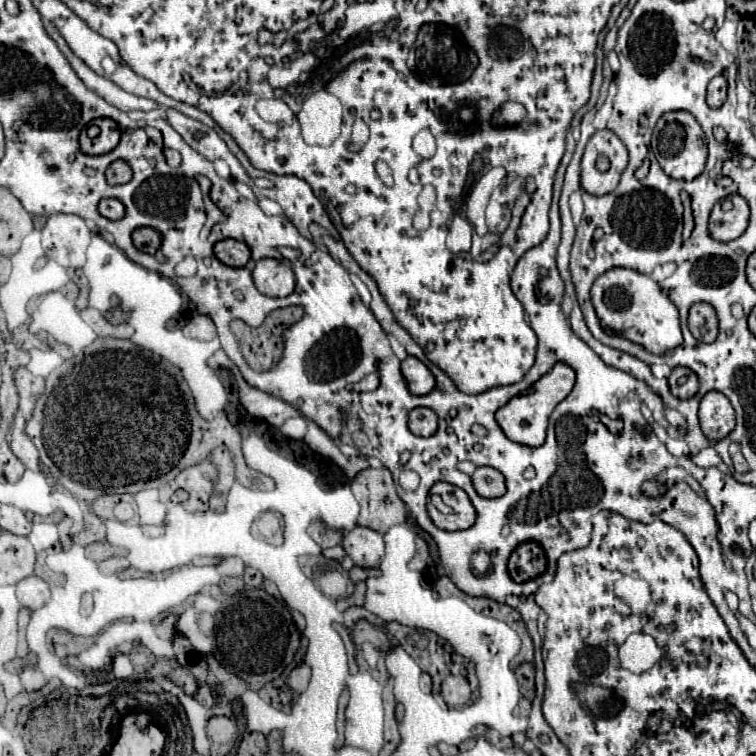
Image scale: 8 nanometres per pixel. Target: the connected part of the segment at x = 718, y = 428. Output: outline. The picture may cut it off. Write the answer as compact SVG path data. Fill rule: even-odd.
M715 390L707 392L699 406L699 422L709 440L717 442L725 438L735 428L735 410L729 398Z

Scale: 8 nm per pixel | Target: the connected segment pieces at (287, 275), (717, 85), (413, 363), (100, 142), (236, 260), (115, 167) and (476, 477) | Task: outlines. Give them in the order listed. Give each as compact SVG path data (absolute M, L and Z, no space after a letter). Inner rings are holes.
M263 258L253 268L253 282L265 296L289 296L295 290L295 274L283 260Z
M719 74L707 86L707 104L711 108L719 108L725 100L727 100L727 78L725 74Z
M407 356L403 362L401 362L401 372L407 380L407 386L413 394L429 394L435 386L435 376L429 372L429 368L417 360L415 356Z
M97 118L97 120L93 120L93 124L97 124L101 128L101 134L91 140L87 136L87 132L83 130L81 138L79 138L81 152L85 152L85 154L107 154L107 152L111 152L119 144L119 138L121 138L121 130L119 130L117 122L111 118Z
M227 238L227 240L221 240L221 242L217 242L215 244L215 256L223 262L223 264L227 264L227 266L231 266L231 268L241 268L241 266L245 266L247 262L249 262L249 248L243 244L243 242L239 242L239 240L231 240L231 238Z
M115 160L109 168L107 168L107 182L109 184L127 184L133 176L133 170L129 168L129 164L125 160Z
M481 466L473 472L471 480L473 480L475 492L483 498L499 498L505 494L505 478L495 468Z

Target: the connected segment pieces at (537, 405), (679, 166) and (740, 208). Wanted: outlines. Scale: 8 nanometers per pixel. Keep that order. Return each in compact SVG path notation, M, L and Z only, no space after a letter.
M557 362L545 376L541 376L525 394L519 394L515 398L511 398L503 410L499 408L495 418L497 424L501 426L501 430L505 432L505 436L517 444L523 446L541 446L545 442L545 430L547 430L547 420L549 414L553 412L553 408L567 398L567 394L571 392L575 384L575 372L571 366Z
M675 110L675 112L667 112L659 118L655 130L653 130L653 138L651 138L651 150L657 158L657 162L661 164L661 168L677 180L693 180L695 176L699 176L705 168L705 160L707 160L707 144L705 144L705 134L699 126L699 122L695 120L693 114L685 112L685 110Z
M733 194L729 198L733 202L733 210L725 212L721 208L721 202L717 202L711 212L711 220L709 220L709 232L719 242L729 242L729 240L739 238L745 232L747 222L749 222L747 200L739 194Z

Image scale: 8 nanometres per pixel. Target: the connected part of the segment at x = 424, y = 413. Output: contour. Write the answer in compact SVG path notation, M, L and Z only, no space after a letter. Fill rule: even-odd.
M413 408L409 412L409 430L417 436L431 436L437 430L437 414L431 408Z

